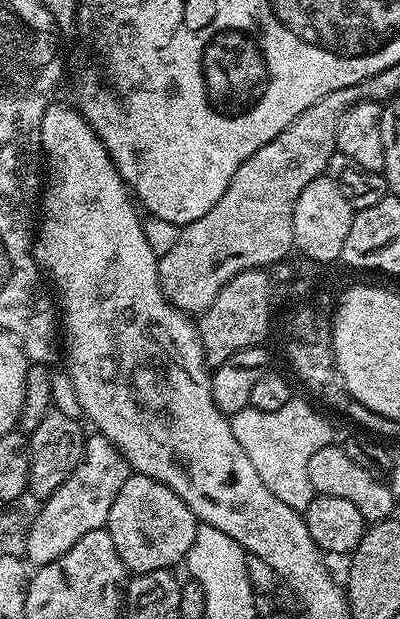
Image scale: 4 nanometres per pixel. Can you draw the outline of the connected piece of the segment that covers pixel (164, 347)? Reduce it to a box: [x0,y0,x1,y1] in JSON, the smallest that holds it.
[32,101,284,572]

